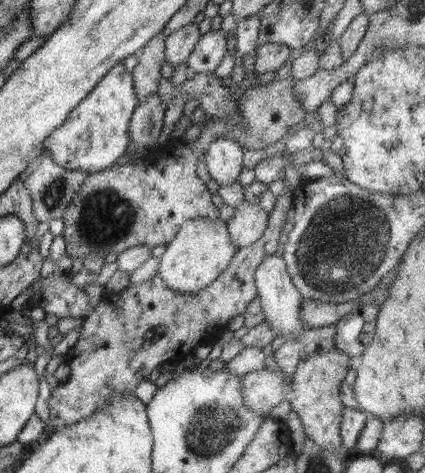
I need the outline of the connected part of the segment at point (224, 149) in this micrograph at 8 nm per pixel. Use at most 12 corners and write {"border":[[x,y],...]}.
{"border":[[219,136],[204,156],[220,185],[236,181],[244,168],[234,139]]}

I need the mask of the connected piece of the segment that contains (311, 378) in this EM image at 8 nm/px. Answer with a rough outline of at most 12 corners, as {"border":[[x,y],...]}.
{"border":[[336,347],[298,363],[288,385],[307,437],[343,457]]}

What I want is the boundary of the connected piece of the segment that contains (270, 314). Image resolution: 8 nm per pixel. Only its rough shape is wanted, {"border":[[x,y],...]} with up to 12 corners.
{"border":[[266,256],[255,270],[265,319],[287,342],[310,329],[304,298],[285,260]]}

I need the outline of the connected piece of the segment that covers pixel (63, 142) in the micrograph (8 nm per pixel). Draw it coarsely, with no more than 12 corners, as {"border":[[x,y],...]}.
{"border":[[116,64],[44,141],[62,170],[125,155],[138,104]]}

